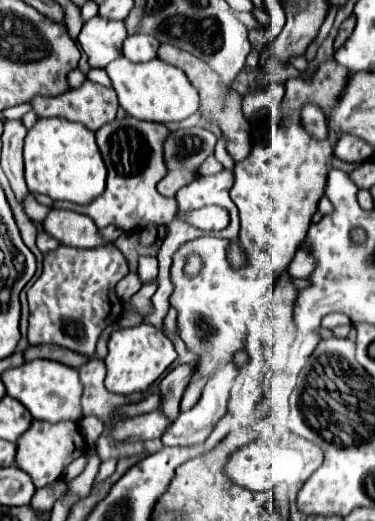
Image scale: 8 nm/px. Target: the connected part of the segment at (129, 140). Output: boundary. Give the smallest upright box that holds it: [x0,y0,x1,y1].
[53,117,177,231]

